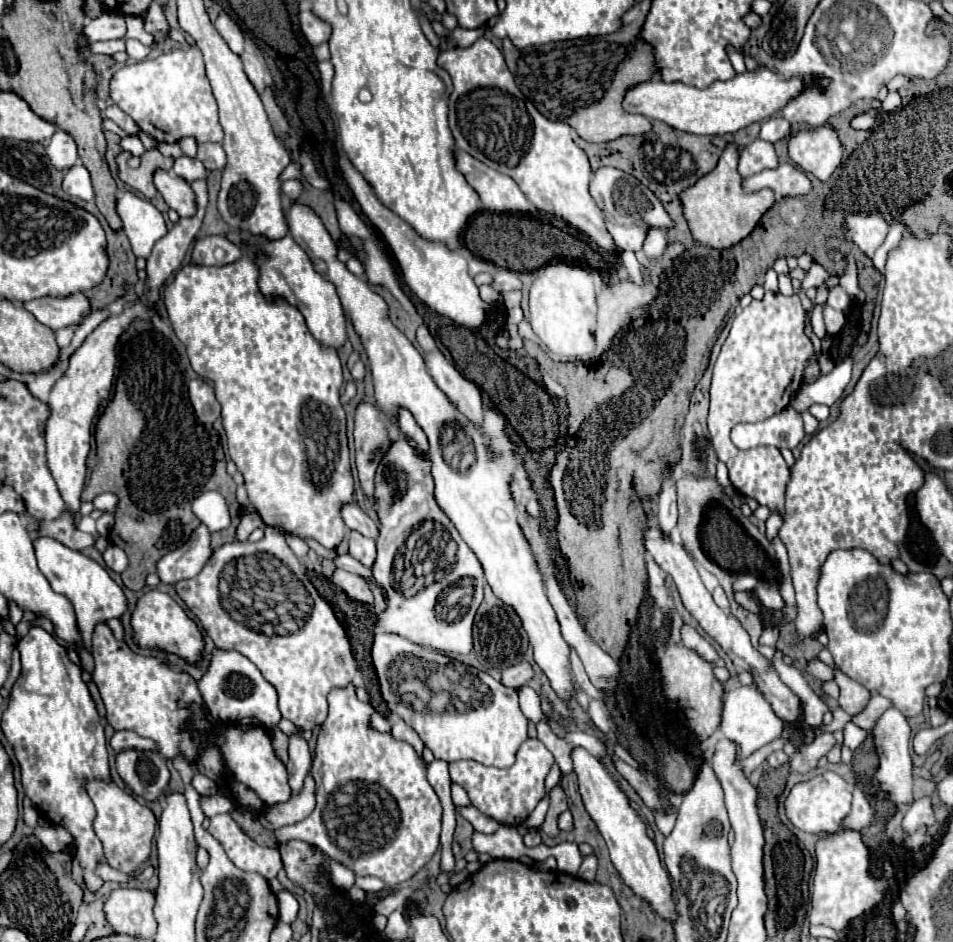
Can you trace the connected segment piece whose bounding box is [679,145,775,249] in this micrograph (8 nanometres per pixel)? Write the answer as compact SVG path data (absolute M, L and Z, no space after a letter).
M727 145L717 167L697 179L697 183L689 185L679 193L683 215L687 219L689 231L693 239L711 249L729 249L741 243L759 223L761 215L775 203L775 195L769 189L761 189L757 193L745 193L741 189L741 175L737 173L739 151L733 145Z

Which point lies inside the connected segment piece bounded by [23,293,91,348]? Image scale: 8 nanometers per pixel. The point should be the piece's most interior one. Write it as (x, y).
(57, 314)

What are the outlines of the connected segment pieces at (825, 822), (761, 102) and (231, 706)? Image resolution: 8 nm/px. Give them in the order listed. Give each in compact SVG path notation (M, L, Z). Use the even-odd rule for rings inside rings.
M825 771L821 775L815 775L809 781L797 783L791 791L789 797L785 799L785 815L787 819L801 831L817 833L817 831L827 831L833 833L839 829L839 821L849 813L851 809L851 785L847 785L837 773Z
M759 67L757 71L737 73L733 79L717 81L707 89L697 89L685 83L665 83L661 79L649 79L625 91L623 109L629 113L639 113L647 119L663 121L669 127L685 133L725 135L725 133L735 133L783 109L793 95L803 91L803 87L805 81L801 79L785 81L781 75L769 71L767 67Z
M217 649L213 653L209 669L199 681L199 691L203 695L203 701L211 717L217 723L235 723L243 717L257 717L263 725L269 727L269 725L277 725L281 719L281 713L277 711L275 687L267 683L261 671L257 671L257 667L253 667L253 663L249 663L249 659L245 659L237 651Z

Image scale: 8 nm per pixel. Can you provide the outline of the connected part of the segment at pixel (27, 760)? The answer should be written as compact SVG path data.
M29 627L29 633L17 641L17 649L21 653L21 675L17 677L7 709L3 711L1 729L13 747L15 759L21 767L21 783L27 797L35 803L39 813L51 821L53 825L63 825L73 837L75 859L83 869L85 883L91 891L101 887L101 879L95 875L97 861L105 861L101 841L93 833L93 817L95 807L89 799L87 791L83 789L85 779L109 779L109 765L107 765L107 739L103 735L101 717L97 713L95 701L87 685L81 679L81 667L69 659L69 649L57 643L57 639L47 633L43 627Z

